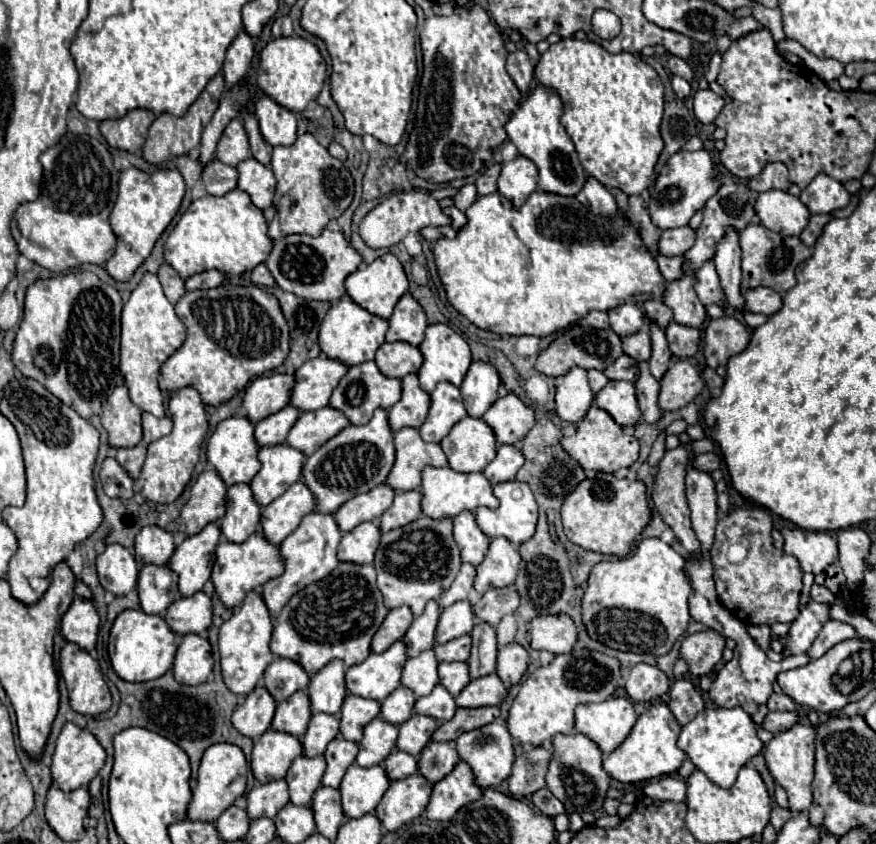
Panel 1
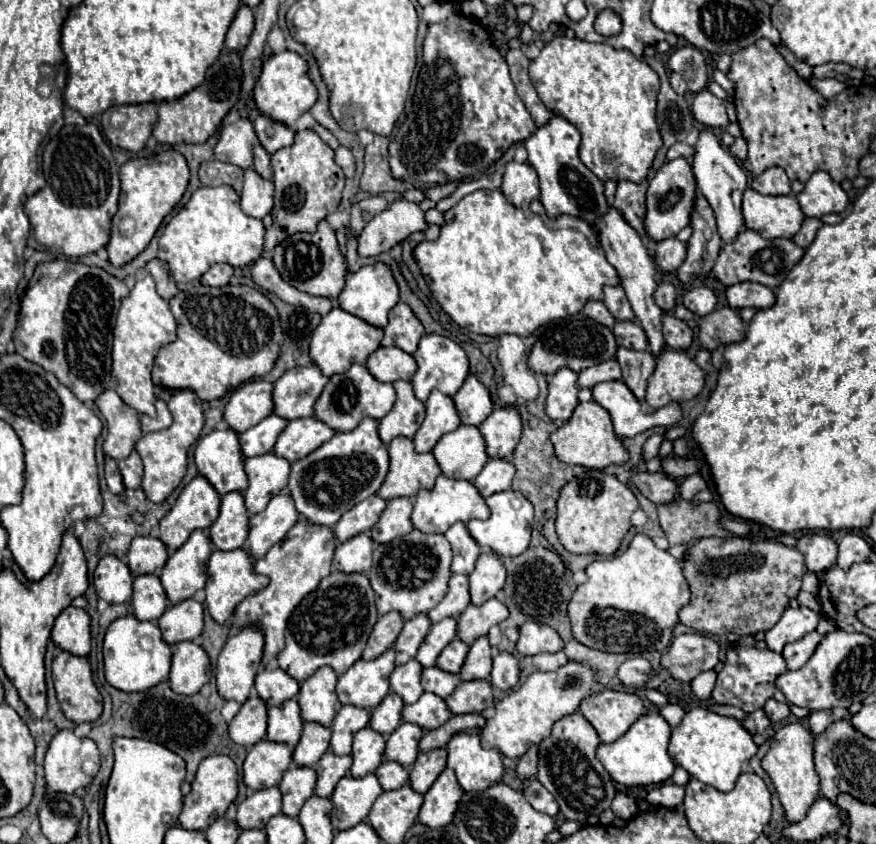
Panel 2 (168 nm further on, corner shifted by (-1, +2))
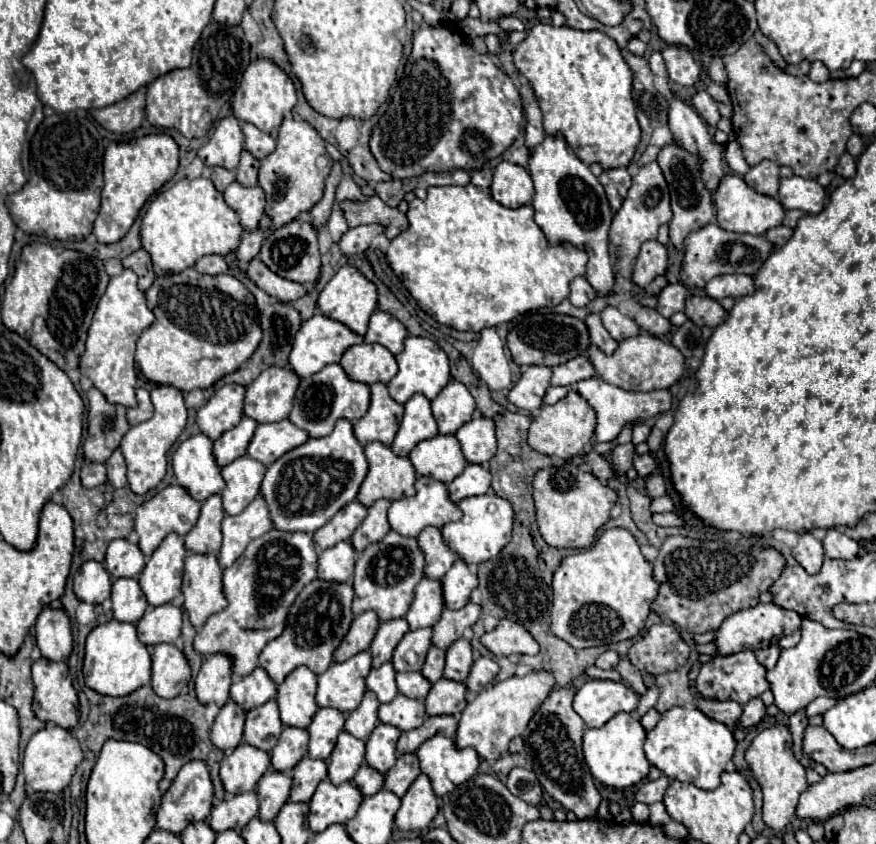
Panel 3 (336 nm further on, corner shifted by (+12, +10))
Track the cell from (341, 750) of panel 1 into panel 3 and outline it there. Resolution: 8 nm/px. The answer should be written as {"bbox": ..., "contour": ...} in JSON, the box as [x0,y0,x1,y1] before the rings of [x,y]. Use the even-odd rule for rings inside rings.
{"bbox":[290,756,328,802],"contour":[[[304,756],[292,772],[292,790],[290,790],[290,802],[308,802],[318,786],[318,782],[328,778],[326,762],[324,760],[312,760]]]}

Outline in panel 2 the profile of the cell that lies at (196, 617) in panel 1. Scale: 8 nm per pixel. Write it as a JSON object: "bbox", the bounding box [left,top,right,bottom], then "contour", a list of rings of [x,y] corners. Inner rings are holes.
{"bbox":[157,598,203,644],"contour":[[[193,598],[183,600],[169,606],[157,624],[163,632],[163,640],[169,644],[195,640],[203,632],[203,606]]]}

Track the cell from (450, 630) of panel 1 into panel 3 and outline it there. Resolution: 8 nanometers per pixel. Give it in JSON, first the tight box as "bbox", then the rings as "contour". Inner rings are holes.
{"bbox":[392,628,432,672],"contour":[[[432,628],[410,630],[398,642],[392,654],[392,666],[396,672],[418,672],[424,664],[426,652],[432,646]]]}

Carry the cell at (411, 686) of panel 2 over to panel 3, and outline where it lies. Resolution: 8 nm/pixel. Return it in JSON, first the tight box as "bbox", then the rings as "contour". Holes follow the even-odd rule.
{"bbox":[366,662,398,704],"contour":[[[390,662],[382,664],[380,668],[376,668],[376,670],[372,670],[372,672],[368,674],[366,686],[368,686],[370,692],[376,694],[378,702],[382,702],[382,704],[384,704],[384,702],[390,702],[390,700],[394,700],[394,696],[398,694],[394,676],[396,676],[396,672],[394,672],[394,668],[392,668]]]}

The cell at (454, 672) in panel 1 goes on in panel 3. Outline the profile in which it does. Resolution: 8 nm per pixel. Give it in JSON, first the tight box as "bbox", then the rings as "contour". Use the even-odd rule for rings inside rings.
{"bbox":[396,672,430,698],"contour":[[[404,672],[396,674],[398,692],[402,692],[408,698],[426,698],[430,690],[430,682],[420,672]]]}

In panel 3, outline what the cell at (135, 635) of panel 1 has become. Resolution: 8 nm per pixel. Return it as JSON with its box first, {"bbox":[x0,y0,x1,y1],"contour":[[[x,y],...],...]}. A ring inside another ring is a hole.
{"bbox":[84,620,152,696],"contour":[[[118,620],[96,626],[86,638],[84,658],[84,682],[88,688],[102,696],[128,696],[142,684],[150,684],[152,660],[148,648],[138,640],[134,624],[122,624]]]}

